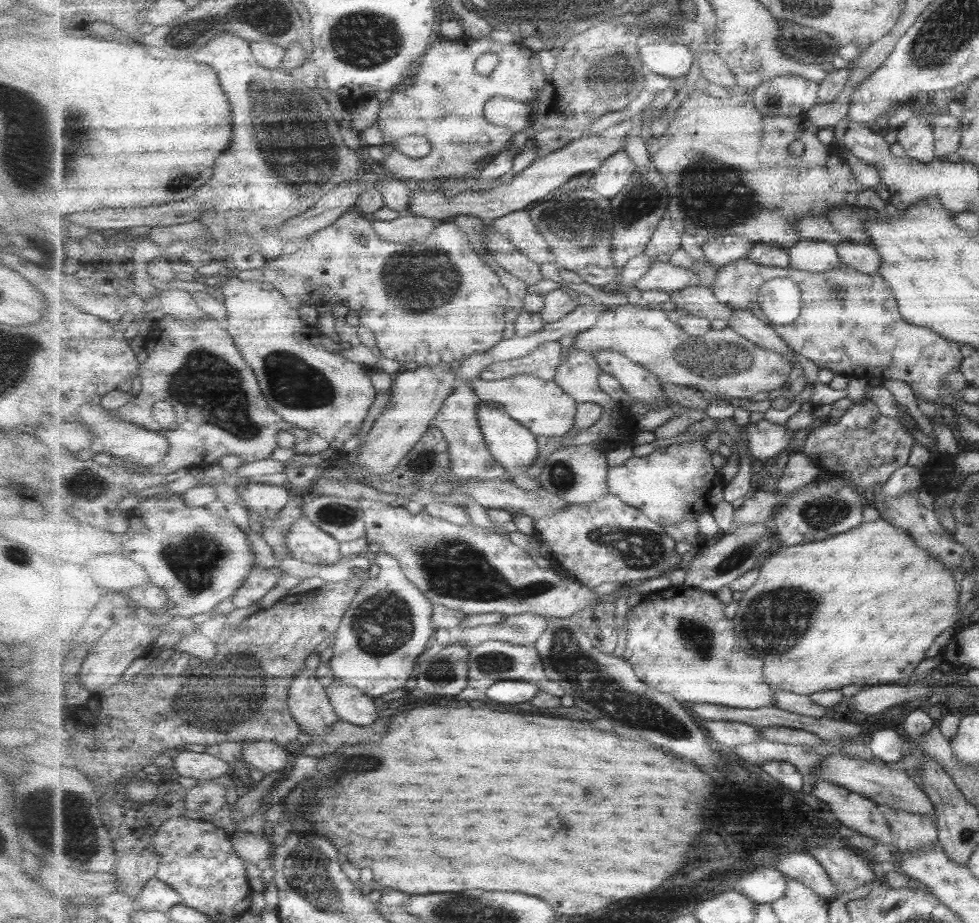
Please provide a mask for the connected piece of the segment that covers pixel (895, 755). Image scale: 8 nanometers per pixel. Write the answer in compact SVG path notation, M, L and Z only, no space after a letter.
M890 728L873 732L867 747L884 764L888 762L900 762L906 754L906 743L903 735Z

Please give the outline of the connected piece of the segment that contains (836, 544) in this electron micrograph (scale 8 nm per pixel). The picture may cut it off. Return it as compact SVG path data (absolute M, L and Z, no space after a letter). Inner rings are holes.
M878 518L875 521L864 522L853 530L843 534L837 534L833 538L823 539L820 542L809 542L803 545L782 547L774 552L760 566L760 575L757 582L746 590L738 601L738 609L733 618L735 630L739 630L739 646L751 654L753 658L763 658L764 674L766 682L774 689L786 690L797 694L811 695L825 690L838 690L845 686L873 686L904 684L913 680L915 668L921 664L921 658L925 660L927 650L931 644L943 641L941 634L947 636L955 629L954 624L959 618L957 612L957 588L955 588L955 576L949 568L939 564L929 552L921 550L915 542L910 531L895 526L887 519ZM805 636L805 644L797 644Z

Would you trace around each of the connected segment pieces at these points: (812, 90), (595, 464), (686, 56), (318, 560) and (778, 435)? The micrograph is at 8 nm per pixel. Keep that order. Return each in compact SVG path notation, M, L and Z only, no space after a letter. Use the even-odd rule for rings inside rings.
M778 76L773 80L764 82L755 89L754 103L765 115L795 117L811 110L818 104L819 89L819 84L811 82L802 76Z
M591 445L564 446L545 461L540 471L539 486L562 496L571 504L597 503L608 494L609 472L608 453Z
M659 42L647 44L642 50L643 62L665 78L684 79L696 63L694 51L685 43Z
M306 516L291 524L287 532L287 548L291 558L311 564L337 564L344 562L339 540L313 524Z
M762 419L746 426L746 447L754 461L760 466L773 461L783 448L789 449L789 440L793 432L784 424L776 424Z

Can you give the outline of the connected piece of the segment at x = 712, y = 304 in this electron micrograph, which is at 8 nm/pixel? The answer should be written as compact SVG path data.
M695 286L679 292L671 293L671 301L675 309L685 310L692 316L708 319L709 321L721 319L731 320L732 309L715 298L711 288Z

